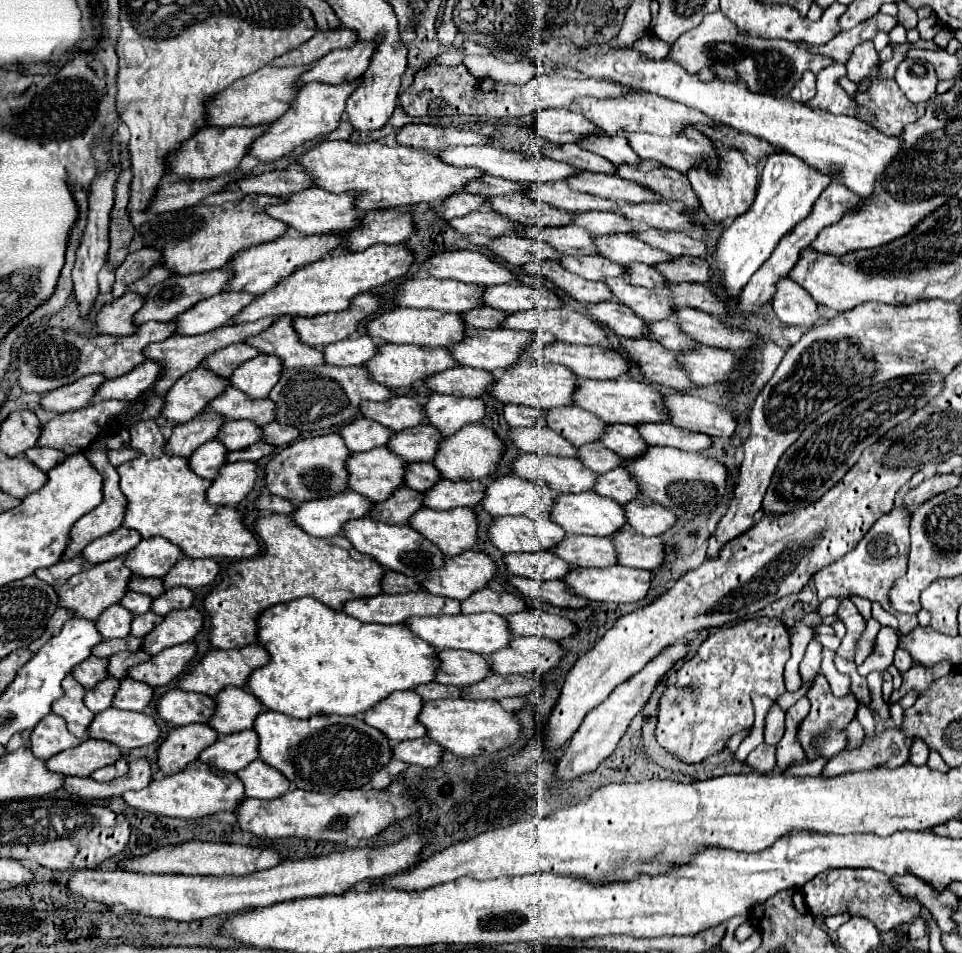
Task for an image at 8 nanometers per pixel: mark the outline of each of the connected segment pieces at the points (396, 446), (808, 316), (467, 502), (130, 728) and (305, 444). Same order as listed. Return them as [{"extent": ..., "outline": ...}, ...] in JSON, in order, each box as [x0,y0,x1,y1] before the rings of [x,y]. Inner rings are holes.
[{"extent":[388,423,444,463],"outline":[[[426,423],[396,433],[396,437],[390,439],[388,447],[408,463],[432,461],[434,455],[438,453],[442,439],[444,437],[438,433],[438,429]]]},{"extent":[772,279,820,327],"outline":[[[782,279],[776,285],[776,293],[772,299],[776,317],[786,325],[800,325],[800,327],[814,327],[820,321],[818,303],[812,301],[810,293],[804,287],[792,283],[790,279]]]},{"extent":[424,481,486,509],"outline":[[[438,481],[430,491],[426,491],[424,505],[432,509],[452,509],[452,507],[476,507],[484,499],[486,485],[482,481]]]},{"extent":[90,707,160,751],"outline":[[[112,707],[94,717],[90,737],[116,743],[120,749],[128,751],[156,743],[160,739],[160,727],[146,713],[120,711]]]},{"extent":[266,433,352,503],"outline":[[[338,433],[298,439],[270,459],[270,463],[266,465],[266,487],[270,489],[270,493],[296,503],[344,493],[348,491],[346,461],[350,455],[352,451],[344,445],[344,439],[340,439]]]}]

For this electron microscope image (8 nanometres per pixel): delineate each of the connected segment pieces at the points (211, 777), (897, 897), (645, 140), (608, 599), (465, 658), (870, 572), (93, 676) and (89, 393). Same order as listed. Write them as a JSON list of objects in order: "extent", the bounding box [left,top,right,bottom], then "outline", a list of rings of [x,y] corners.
[{"extent":[122,761,244,819],"outline":[[[194,761],[184,771],[170,777],[154,779],[146,789],[128,791],[122,797],[128,805],[148,813],[158,813],[164,817],[178,817],[178,819],[200,819],[200,817],[216,815],[220,811],[234,811],[244,799],[244,785],[236,773],[216,771],[210,765],[204,765],[202,761]]]},{"extent":[804,869,922,931],"outline":[[[832,869],[820,873],[804,885],[804,899],[812,915],[830,917],[836,913],[848,913],[850,917],[864,917],[876,925],[878,931],[894,931],[904,923],[918,917],[922,905],[916,899],[904,897],[892,885],[890,877],[876,873],[874,869]]]},{"extent":[626,129,714,173],"outline":[[[684,129],[684,137],[664,139],[650,133],[626,133],[630,147],[642,159],[654,159],[670,169],[686,173],[692,165],[696,165],[702,155],[714,151],[714,141],[696,129]]]},{"extent":[564,565,652,603],"outline":[[[612,565],[606,569],[580,569],[574,567],[564,581],[590,601],[604,603],[636,603],[642,601],[652,587],[652,573],[642,569],[630,569]]]},{"extent":[436,651,492,685],"outline":[[[440,651],[438,657],[442,665],[436,681],[442,685],[474,685],[492,673],[486,657],[472,651]]]},{"extent":[814,505,918,635],"outline":[[[898,505],[890,513],[882,515],[872,529],[866,533],[866,537],[852,549],[852,553],[846,553],[840,561],[834,561],[832,565],[820,569],[814,575],[818,599],[824,601],[826,597],[836,597],[840,601],[850,599],[850,597],[864,597],[868,601],[878,601],[882,609],[886,609],[892,615],[898,615],[900,621],[900,631],[906,635],[914,627],[918,627],[918,617],[916,615],[900,615],[894,611],[888,603],[888,591],[892,583],[904,575],[906,571],[906,561],[908,561],[908,545],[910,545],[910,533],[908,533],[908,513]]]},{"extent":[72,657,108,689],"outline":[[[90,657],[86,659],[82,665],[78,665],[72,671],[72,677],[84,685],[86,689],[92,689],[94,685],[98,685],[100,681],[104,681],[108,677],[108,659],[100,659],[100,657]]]},{"extent":[42,375,108,413],"outline":[[[86,375],[80,381],[74,381],[72,385],[64,385],[60,389],[54,389],[52,393],[44,393],[42,407],[46,411],[64,413],[64,411],[76,411],[92,403],[96,397],[96,389],[108,381],[104,375]]]}]

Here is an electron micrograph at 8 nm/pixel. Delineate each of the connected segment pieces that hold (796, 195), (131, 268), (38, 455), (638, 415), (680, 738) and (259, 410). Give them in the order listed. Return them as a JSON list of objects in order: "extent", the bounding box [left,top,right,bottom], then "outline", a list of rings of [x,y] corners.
[{"extent":[716,153,832,299],"outline":[[[776,153],[768,157],[752,207],[748,209],[748,213],[742,213],[740,217],[736,217],[718,241],[716,261],[720,267],[724,267],[722,287],[726,289],[728,299],[734,299],[734,295],[750,281],[750,277],[770,257],[772,249],[780,243],[780,239],[796,223],[808,217],[818,195],[830,183],[832,183],[830,175],[824,175],[812,169],[810,165],[806,165],[804,161],[800,161],[790,153]]]},{"extent":[114,247,162,299],"outline":[[[142,247],[136,253],[130,253],[126,261],[116,269],[116,283],[114,283],[114,299],[122,297],[128,291],[128,285],[136,283],[140,277],[148,275],[148,271],[162,263],[162,253],[154,247]]]},{"extent":[26,447,66,471],"outline":[[[32,447],[26,451],[26,457],[36,465],[40,467],[42,471],[48,471],[52,467],[56,467],[60,461],[66,459],[64,453],[60,453],[58,449],[42,449],[42,447]]]},{"extent":[574,377,670,425],"outline":[[[618,377],[612,381],[580,379],[580,385],[574,395],[574,403],[590,413],[596,413],[600,419],[604,419],[608,423],[628,423],[628,425],[670,423],[670,415],[664,405],[664,395],[650,389],[650,385],[638,383],[630,377]]]},{"extent":[656,617,790,763],"outline":[[[756,617],[756,619],[740,621],[736,625],[722,627],[722,631],[710,635],[700,645],[696,655],[678,669],[676,685],[664,691],[660,699],[658,727],[656,727],[658,743],[684,763],[700,763],[706,757],[722,751],[734,733],[754,725],[754,705],[750,699],[752,693],[762,693],[772,701],[776,701],[786,691],[784,665],[788,657],[790,657],[790,635],[786,625],[776,617],[772,619]]]},{"extent":[210,387,276,427],"outline":[[[228,387],[220,397],[216,397],[210,403],[210,409],[228,419],[250,419],[260,427],[276,419],[276,405],[272,405],[272,401],[252,399],[236,387]]]}]

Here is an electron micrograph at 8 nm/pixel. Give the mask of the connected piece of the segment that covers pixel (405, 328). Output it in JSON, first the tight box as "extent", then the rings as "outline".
{"extent":[368,307,468,347],"outline":[[[398,307],[392,311],[384,311],[372,321],[368,321],[368,335],[374,339],[386,339],[386,343],[412,343],[412,345],[428,345],[428,347],[450,347],[460,343],[466,337],[468,325],[458,313],[444,313],[434,309],[410,309]]]}

